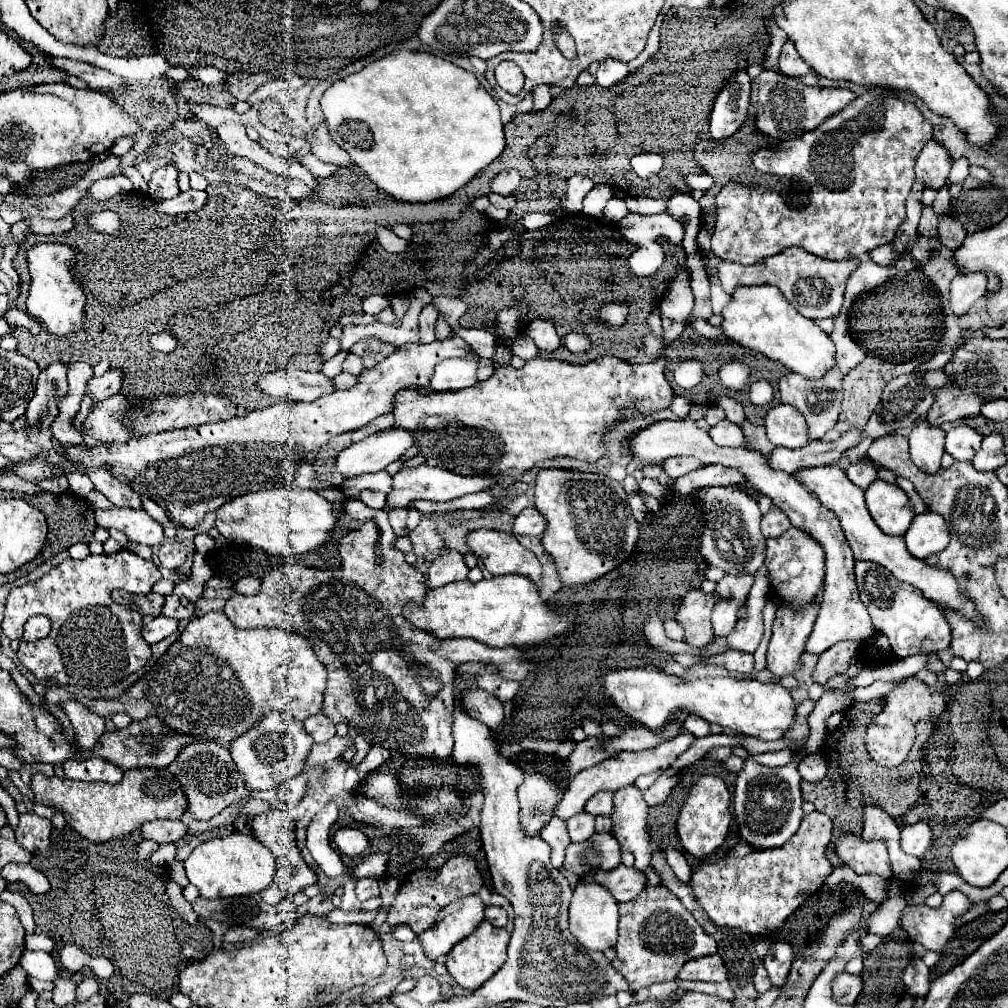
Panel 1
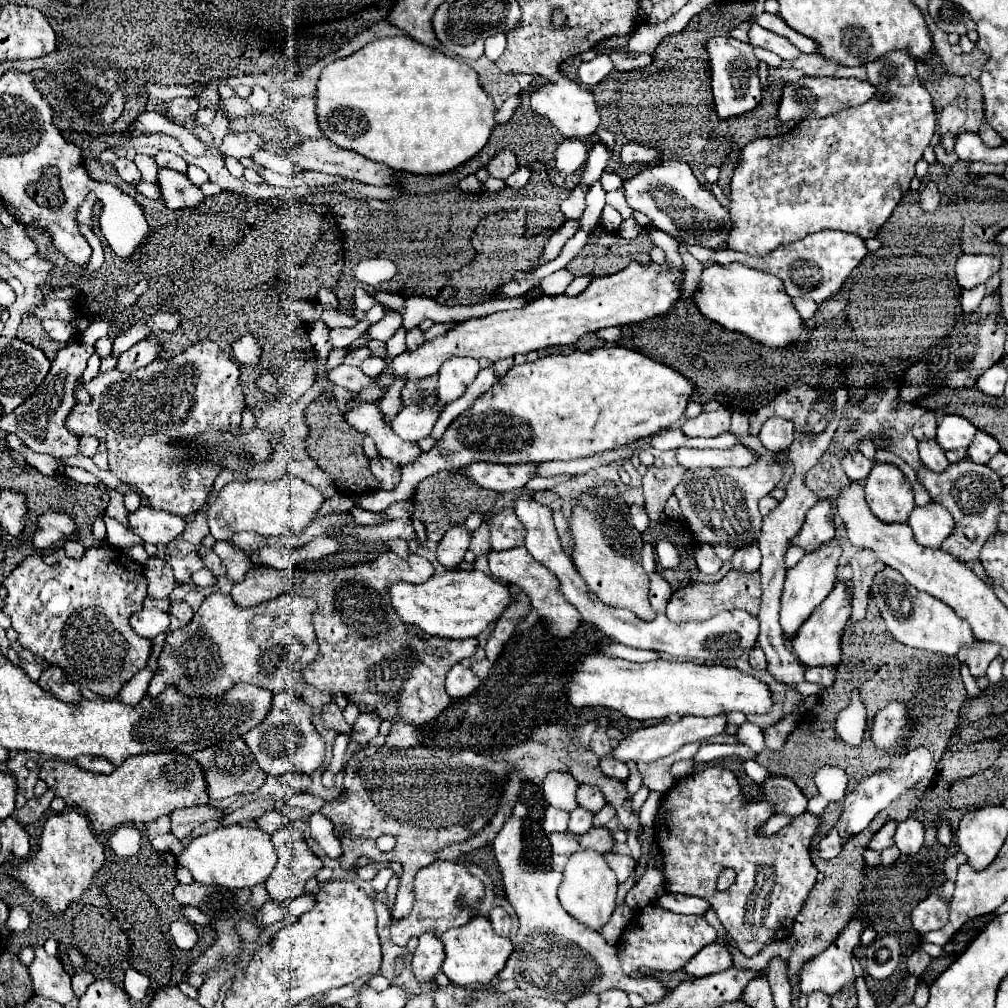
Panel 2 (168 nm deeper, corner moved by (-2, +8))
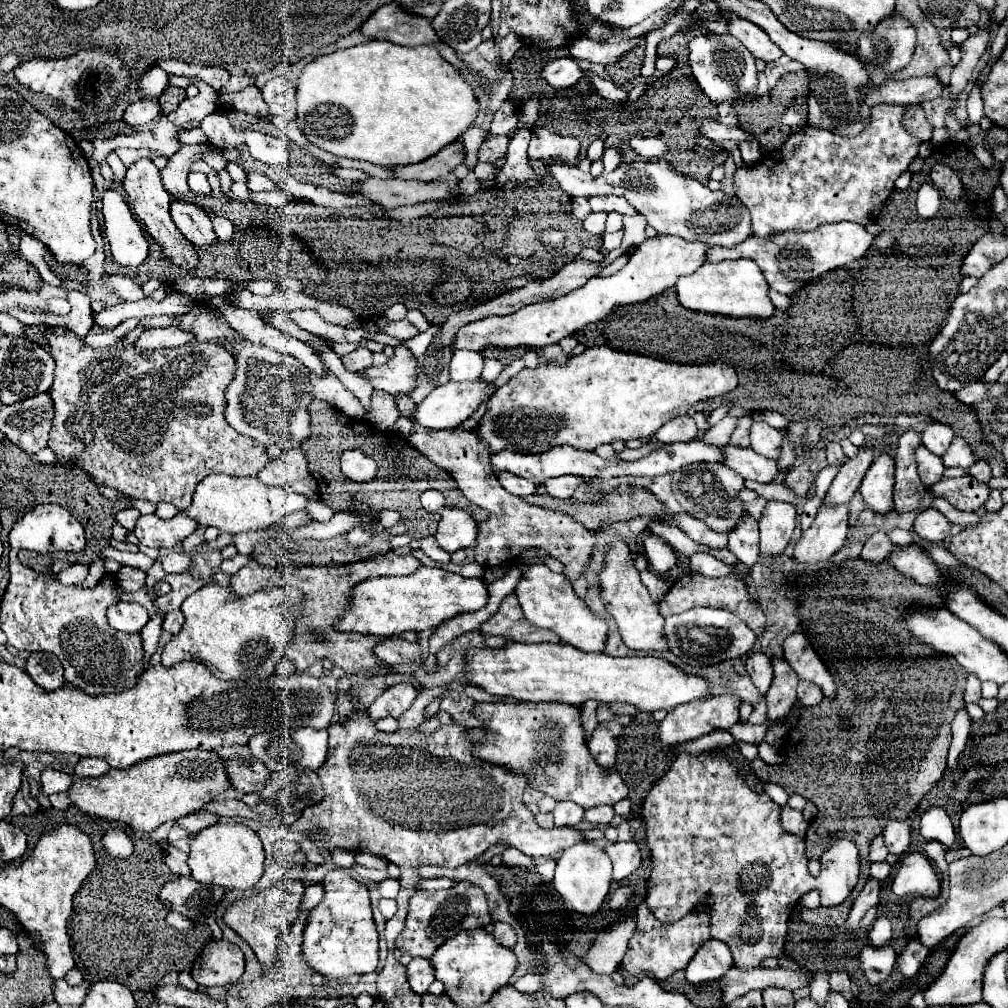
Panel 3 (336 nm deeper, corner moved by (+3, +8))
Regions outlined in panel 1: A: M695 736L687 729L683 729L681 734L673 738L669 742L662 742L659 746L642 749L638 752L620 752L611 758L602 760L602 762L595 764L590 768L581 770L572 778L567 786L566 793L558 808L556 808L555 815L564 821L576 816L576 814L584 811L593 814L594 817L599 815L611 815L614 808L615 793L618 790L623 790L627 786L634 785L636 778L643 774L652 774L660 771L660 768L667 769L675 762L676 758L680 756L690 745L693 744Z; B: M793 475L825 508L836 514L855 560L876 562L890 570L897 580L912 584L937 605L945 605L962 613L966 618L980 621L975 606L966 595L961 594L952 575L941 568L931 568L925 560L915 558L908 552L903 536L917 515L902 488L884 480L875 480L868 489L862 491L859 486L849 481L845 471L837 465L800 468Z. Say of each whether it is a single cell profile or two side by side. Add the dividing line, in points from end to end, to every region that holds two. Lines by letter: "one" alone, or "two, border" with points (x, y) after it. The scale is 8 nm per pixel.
A: two, border (615, 792), (612, 790), (600, 790), (586, 803), (585, 810)
B: two, border (865, 491), (864, 503), (873, 521), (888, 535), (900, 535), (902, 537)

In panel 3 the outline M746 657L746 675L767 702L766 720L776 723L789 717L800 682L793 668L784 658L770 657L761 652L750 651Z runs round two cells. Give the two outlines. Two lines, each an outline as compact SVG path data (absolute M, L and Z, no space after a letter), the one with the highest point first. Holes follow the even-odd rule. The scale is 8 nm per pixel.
M750 651L746 655L745 670L753 685L759 689L762 697L765 697L773 680L773 669L770 663L770 656L761 652Z
M770 657L773 680L764 699L767 705L767 721L776 723L789 717L788 713L797 698L799 677L784 658Z

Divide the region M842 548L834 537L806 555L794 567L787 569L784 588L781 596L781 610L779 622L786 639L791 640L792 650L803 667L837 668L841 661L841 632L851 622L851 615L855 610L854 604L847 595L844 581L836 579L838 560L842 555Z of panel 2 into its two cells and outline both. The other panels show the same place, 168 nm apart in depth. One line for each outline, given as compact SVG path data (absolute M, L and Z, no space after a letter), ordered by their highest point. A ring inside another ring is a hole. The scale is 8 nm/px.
M832 537L816 550L806 553L794 567L787 569L779 613L779 622L786 639L790 640L796 635L798 628L806 622L811 612L814 612L816 607L822 604L836 585L838 581L836 570L842 551L838 540Z
M837 581L836 585L825 598L817 606L814 612L811 612L810 617L806 622L802 623L792 637L792 650L795 656L801 662L803 667L825 667L837 668L841 661L841 632L845 630L845 626L851 622L851 615L855 610L854 604L850 601L847 595L847 586L844 581Z

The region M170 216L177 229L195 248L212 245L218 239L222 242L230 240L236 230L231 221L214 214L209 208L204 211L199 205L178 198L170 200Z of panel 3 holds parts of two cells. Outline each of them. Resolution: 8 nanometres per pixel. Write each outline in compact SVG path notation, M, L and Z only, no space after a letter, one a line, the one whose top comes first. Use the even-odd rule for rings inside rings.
M171 198L170 216L177 229L195 248L212 245L218 240L209 216L199 205Z
M209 208L206 209L205 212L207 216L209 216L215 235L219 240L221 240L222 242L223 241L225 242L233 238L233 234L235 234L234 230L236 229L234 227L235 225L232 224L231 221L217 214L214 214L213 211L211 211Z

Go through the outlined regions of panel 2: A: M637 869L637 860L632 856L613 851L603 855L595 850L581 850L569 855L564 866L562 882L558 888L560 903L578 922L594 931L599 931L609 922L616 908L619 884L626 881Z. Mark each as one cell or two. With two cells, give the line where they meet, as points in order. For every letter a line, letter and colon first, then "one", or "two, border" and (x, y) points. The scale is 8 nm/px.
A: two, border (605, 855), (605, 862), (619, 883)

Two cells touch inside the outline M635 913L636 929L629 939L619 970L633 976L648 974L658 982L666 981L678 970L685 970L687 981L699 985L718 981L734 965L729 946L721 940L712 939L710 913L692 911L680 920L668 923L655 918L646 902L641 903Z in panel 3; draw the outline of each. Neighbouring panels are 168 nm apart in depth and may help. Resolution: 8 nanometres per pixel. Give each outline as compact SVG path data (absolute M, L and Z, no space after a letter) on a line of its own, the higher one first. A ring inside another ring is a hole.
M646 902L641 903L635 913L636 929L629 939L628 948L619 967L619 970L624 970L627 974L633 976L648 974L653 976L656 981L664 982L674 972L687 968L703 943L712 939L710 913L692 911L681 917L680 920L668 923L655 918L653 912L649 911Z
M709 939L695 953L695 957L684 968L690 984L699 985L718 981L734 965L733 955L725 942Z

